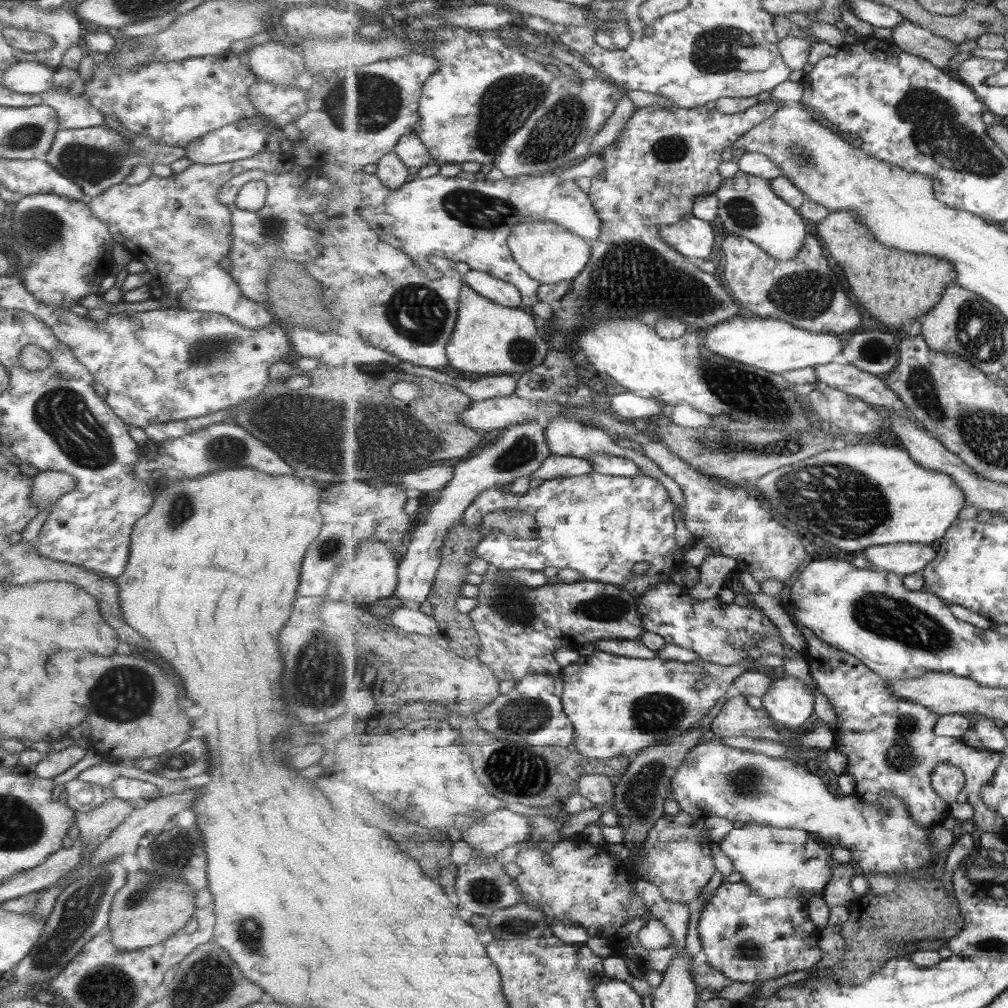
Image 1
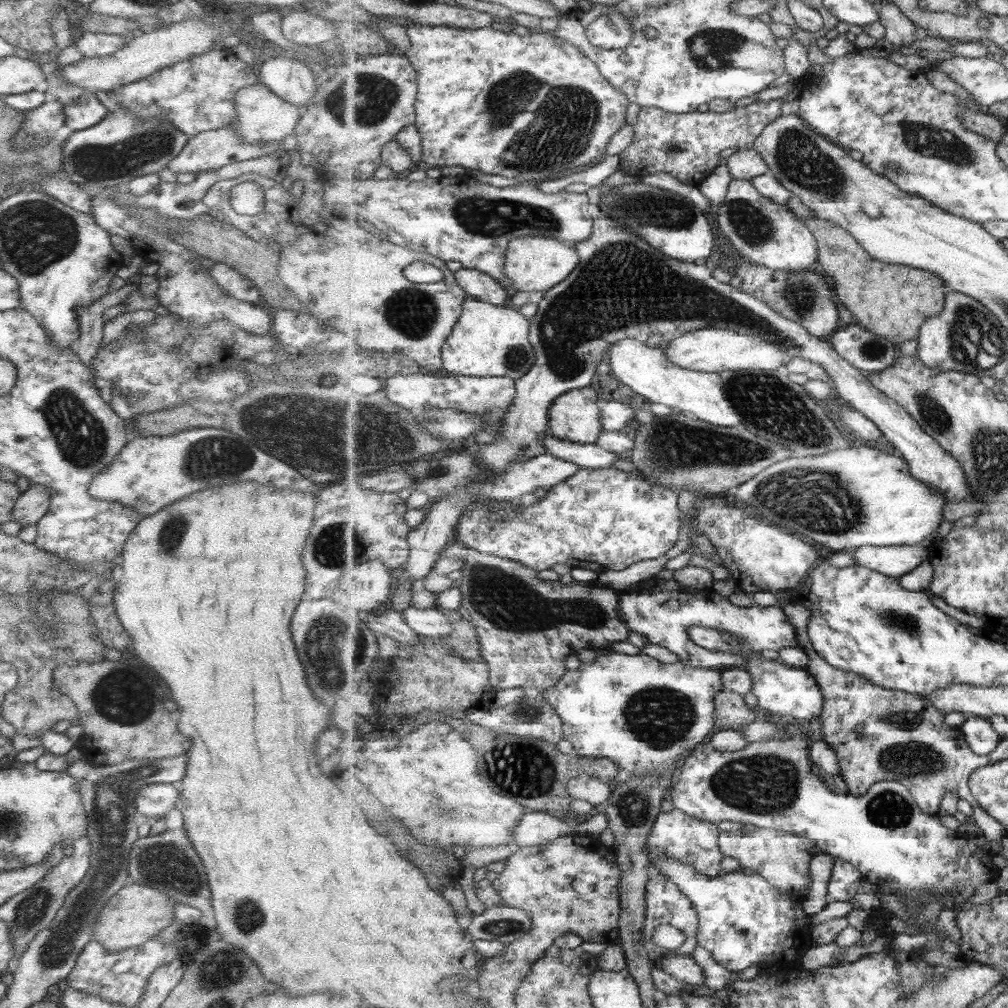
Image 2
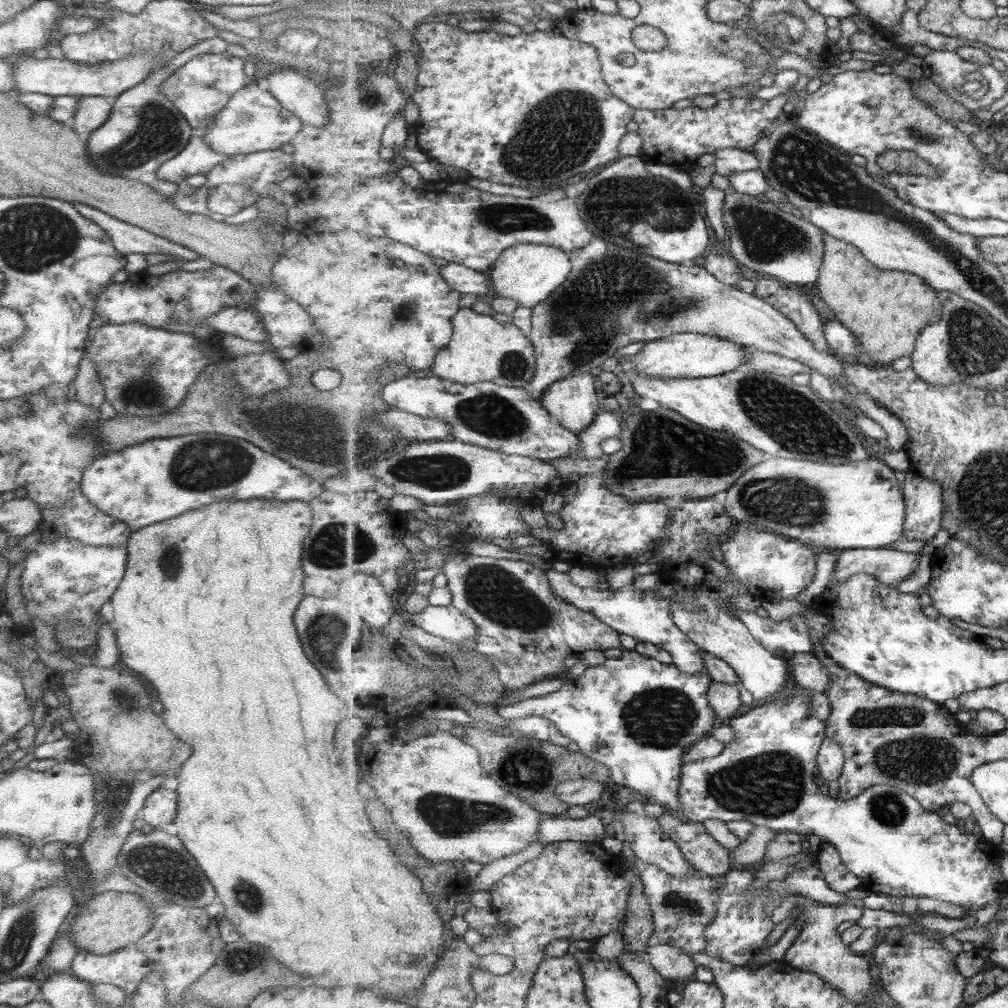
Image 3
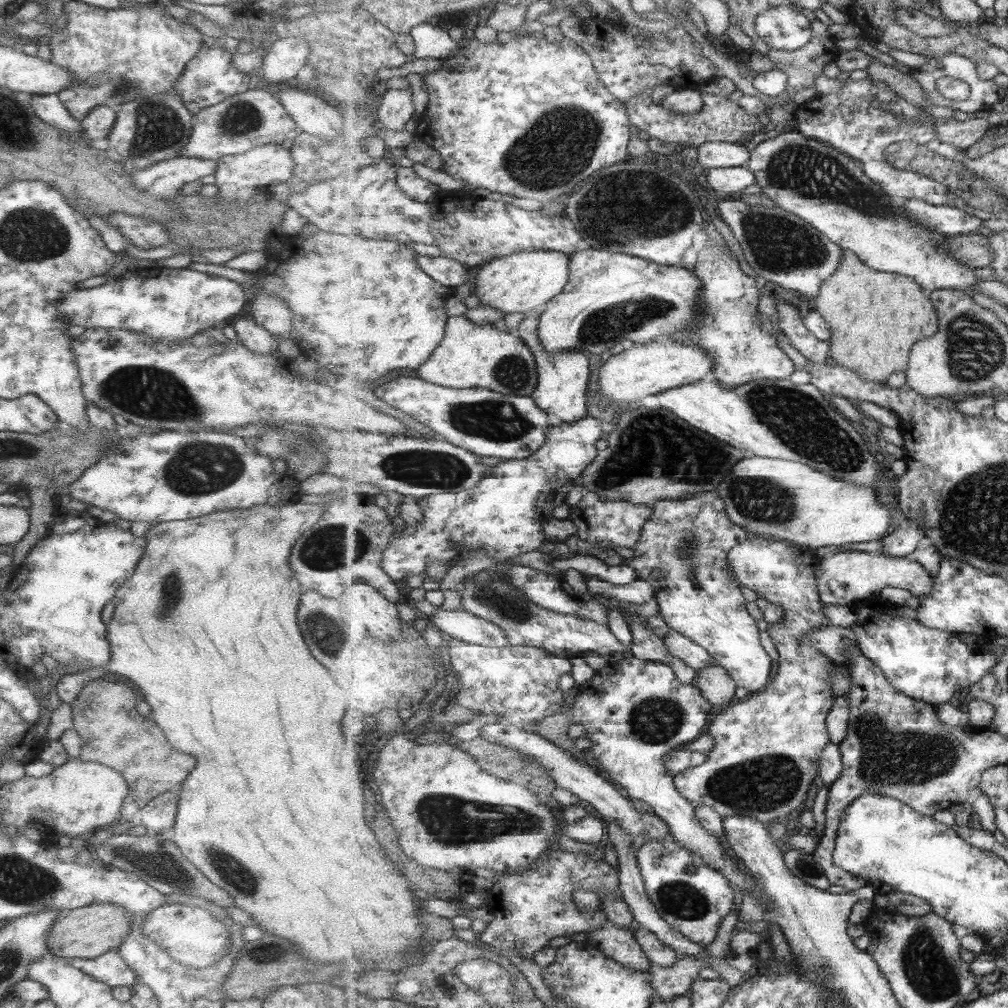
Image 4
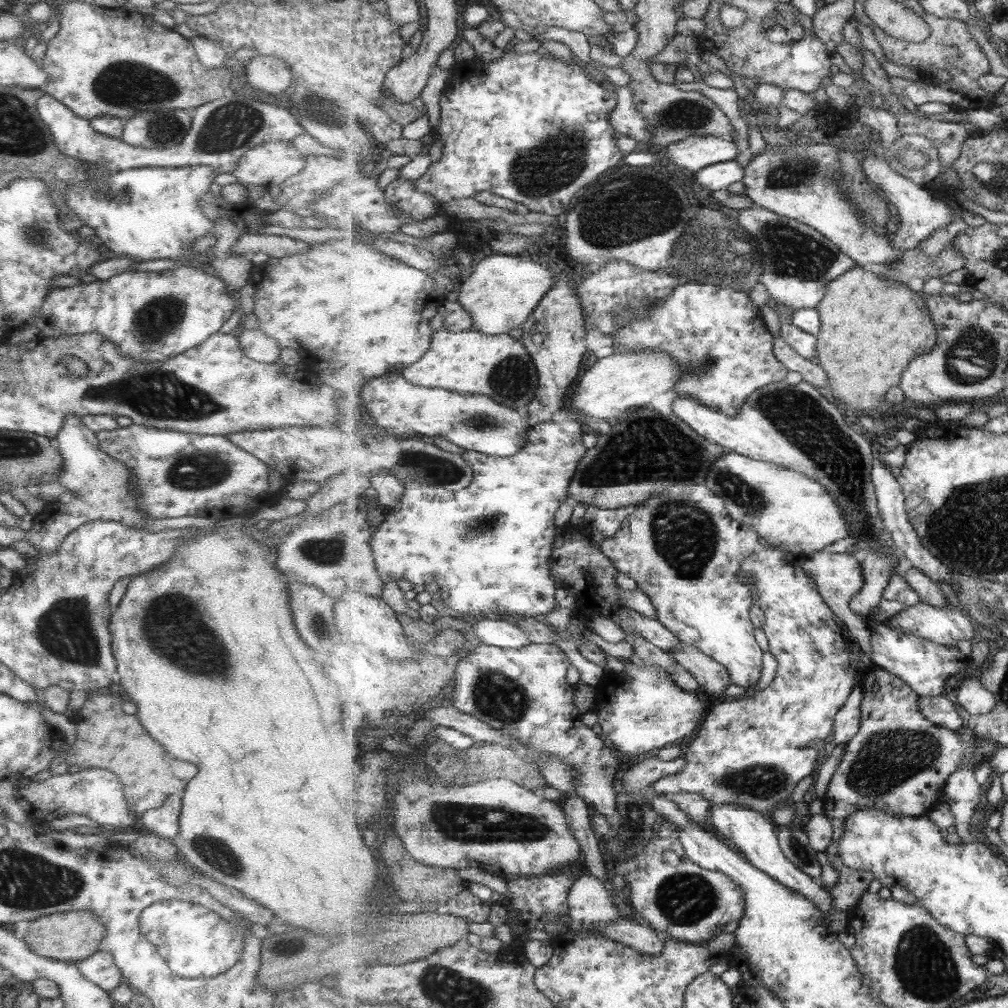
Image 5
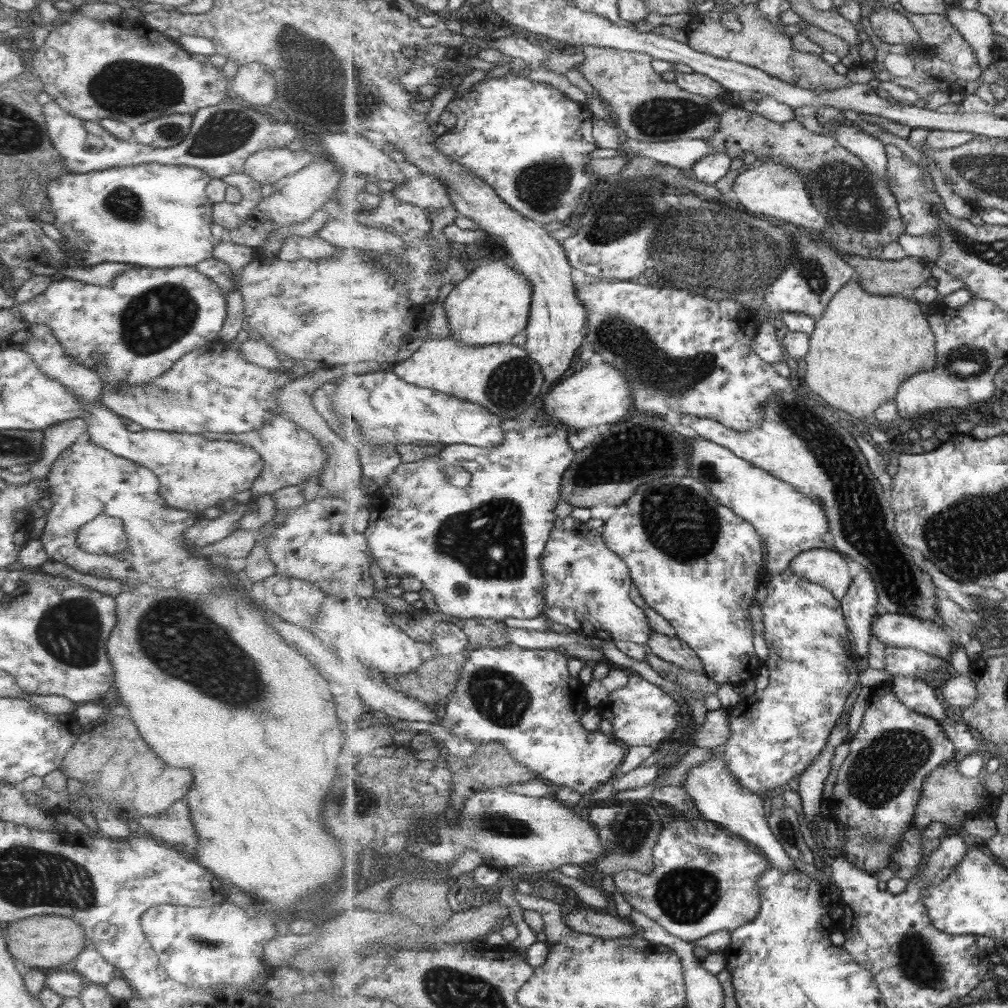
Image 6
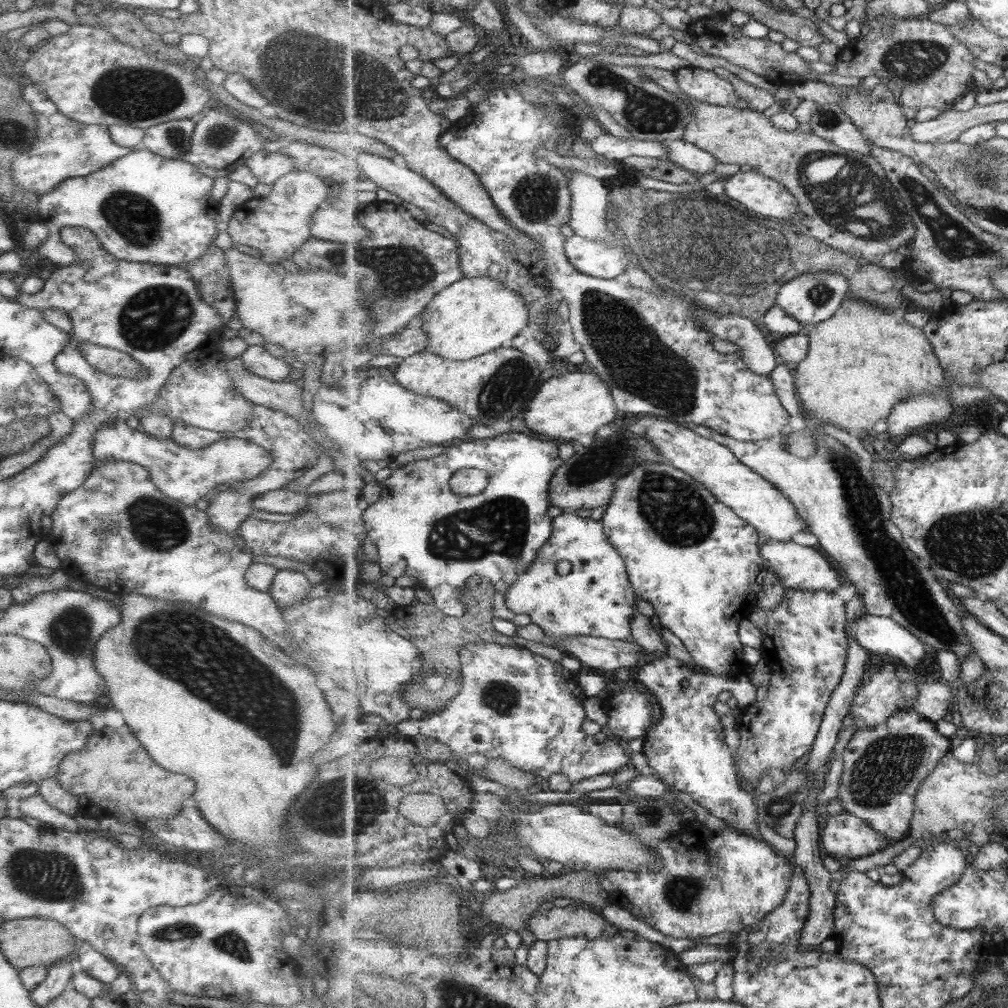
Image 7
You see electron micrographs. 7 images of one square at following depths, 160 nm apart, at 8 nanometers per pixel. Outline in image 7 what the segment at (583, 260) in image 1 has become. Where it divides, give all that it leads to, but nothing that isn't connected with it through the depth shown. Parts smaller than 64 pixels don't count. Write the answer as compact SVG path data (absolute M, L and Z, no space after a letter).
M477 276L458 280L431 301L422 314L422 328L429 337L429 346L422 352L435 353L445 359L469 361L497 349L511 347L513 338L521 334L530 320L530 308L526 300L513 288L507 288L500 280L490 276Z

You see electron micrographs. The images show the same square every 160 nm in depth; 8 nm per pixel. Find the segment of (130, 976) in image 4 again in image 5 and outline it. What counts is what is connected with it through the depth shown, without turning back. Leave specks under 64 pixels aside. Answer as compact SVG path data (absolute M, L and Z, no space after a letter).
M95 951L83 960L76 961L76 968L81 977L103 990L110 991L121 982L121 974L117 971L110 954Z

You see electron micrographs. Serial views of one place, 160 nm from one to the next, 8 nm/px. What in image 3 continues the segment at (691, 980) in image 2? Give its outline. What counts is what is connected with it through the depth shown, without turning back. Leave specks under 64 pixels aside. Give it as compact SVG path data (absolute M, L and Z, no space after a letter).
M654 941L647 947L645 954L656 971L671 982L678 978L693 978L698 968L691 954L678 946Z

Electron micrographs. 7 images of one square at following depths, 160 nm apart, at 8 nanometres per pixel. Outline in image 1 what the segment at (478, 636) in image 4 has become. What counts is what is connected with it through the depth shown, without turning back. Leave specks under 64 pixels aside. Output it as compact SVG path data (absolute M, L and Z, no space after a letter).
M406 607L398 608L392 612L388 619L391 626L409 634L434 636L442 633L440 624L434 615L425 614L425 612L421 612L420 608L418 610Z

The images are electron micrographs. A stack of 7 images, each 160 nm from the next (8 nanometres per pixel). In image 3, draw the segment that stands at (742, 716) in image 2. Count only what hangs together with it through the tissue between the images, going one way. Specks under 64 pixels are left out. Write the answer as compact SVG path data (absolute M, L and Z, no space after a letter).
M713 680L711 686L708 692L710 703L722 723L727 723L746 710L743 702L741 702L741 698L739 698L739 688L737 688L737 685Z

